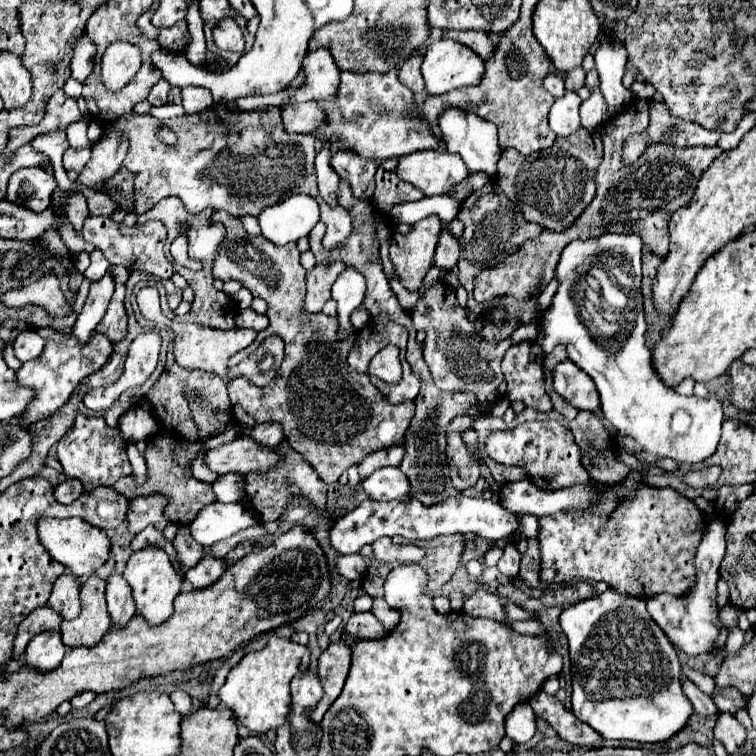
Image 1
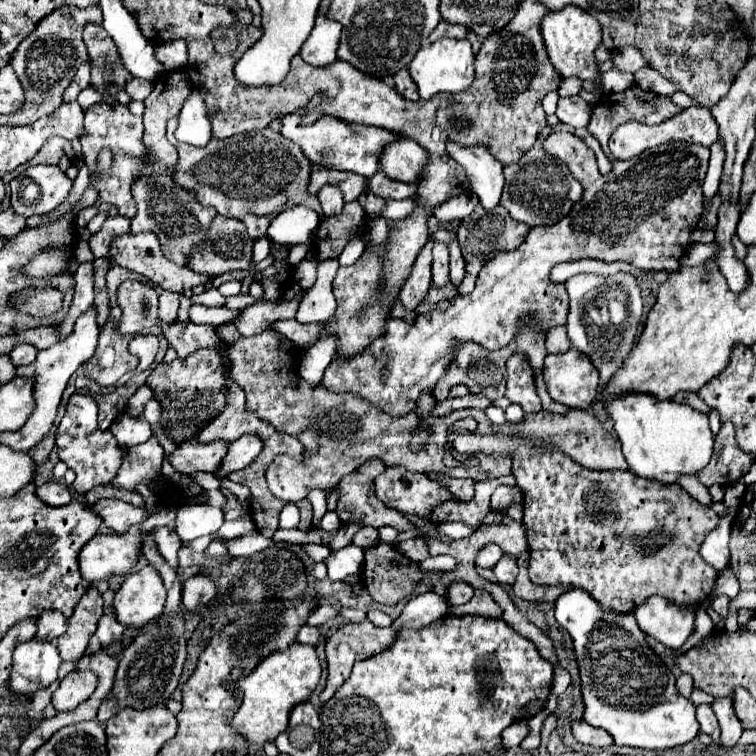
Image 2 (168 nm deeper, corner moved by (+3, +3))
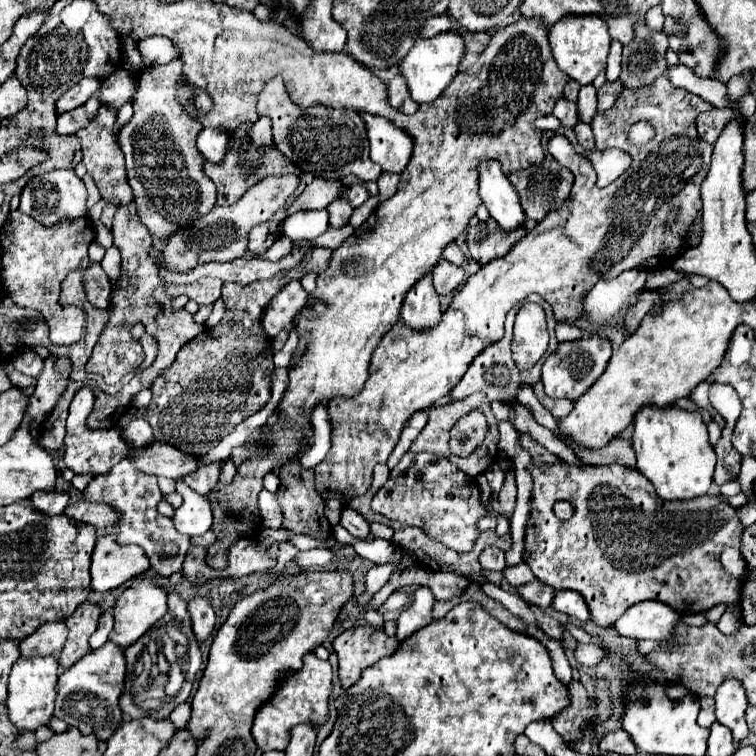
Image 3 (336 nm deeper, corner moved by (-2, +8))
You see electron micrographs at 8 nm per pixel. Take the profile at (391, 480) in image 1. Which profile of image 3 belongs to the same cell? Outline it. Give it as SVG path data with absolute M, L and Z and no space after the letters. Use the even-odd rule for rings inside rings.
M405 453L397 467L391 469L387 483L373 497L371 507L391 521L421 527L431 539L455 551L471 551L479 535L475 523L485 515L479 503L477 481L453 467L445 457L435 457L431 453Z

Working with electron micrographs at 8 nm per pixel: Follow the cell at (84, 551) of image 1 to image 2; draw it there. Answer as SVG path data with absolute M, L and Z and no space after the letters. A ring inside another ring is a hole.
M164 506L158 514L146 518L146 520L140 522L140 524L134 524L134 526L132 526L128 532L124 532L122 536L120 536L120 534L96 534L96 536L82 548L80 558L78 558L82 578L84 578L88 584L98 584L98 582L102 582L102 580L110 580L112 576L128 574L128 572L136 566L136 562L138 562L138 558L140 558L142 536L144 536L148 530L156 528L158 524L162 524L162 526L172 524L174 518L176 518L176 508L174 508L174 506Z

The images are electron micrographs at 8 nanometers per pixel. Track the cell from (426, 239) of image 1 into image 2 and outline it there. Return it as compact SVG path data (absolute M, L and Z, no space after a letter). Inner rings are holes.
M430 238L426 242L426 246L422 248L422 252L418 254L414 266L412 266L412 274L406 280L406 284L400 290L400 302L406 308L406 312L416 312L416 308L424 302L430 286L432 286L432 246L434 240Z

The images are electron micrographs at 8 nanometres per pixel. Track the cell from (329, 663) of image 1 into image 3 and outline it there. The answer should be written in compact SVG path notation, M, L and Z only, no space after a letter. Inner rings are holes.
M353 627L343 631L335 641L333 649L339 655L339 681L341 687L351 687L363 669L377 663L381 657L393 655L399 647L397 637L389 637L377 627Z

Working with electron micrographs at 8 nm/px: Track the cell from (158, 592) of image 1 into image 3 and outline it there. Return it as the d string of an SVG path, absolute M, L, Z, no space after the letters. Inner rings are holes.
M135 577L131 587L121 593L121 597L115 603L115 627L109 635L111 641L115 641L119 647L127 647L135 643L155 621L159 621L167 613L167 593L153 583L151 577Z

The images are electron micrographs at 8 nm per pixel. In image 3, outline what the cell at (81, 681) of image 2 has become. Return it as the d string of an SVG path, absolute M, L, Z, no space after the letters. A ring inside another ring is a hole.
M107 641L95 653L85 655L71 669L61 673L57 683L55 715L63 719L69 727L77 727L83 733L95 733L101 741L107 741L117 725L123 721L123 713L117 701L123 693L126 669L124 650L113 641Z

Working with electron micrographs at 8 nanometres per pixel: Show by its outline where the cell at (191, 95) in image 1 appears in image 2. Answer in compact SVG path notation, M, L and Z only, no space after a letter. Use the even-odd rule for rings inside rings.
M194 88L180 112L180 126L176 130L176 138L180 142L202 148L210 142L210 136L212 132L210 132L210 120L206 116L204 98L198 92L198 88Z

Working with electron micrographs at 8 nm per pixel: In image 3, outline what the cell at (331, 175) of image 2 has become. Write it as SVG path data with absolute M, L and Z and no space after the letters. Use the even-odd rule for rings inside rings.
M313 179L305 191L297 197L297 201L289 207L289 215L301 209L325 209L335 197L347 191L347 185L341 181L329 181L329 179Z

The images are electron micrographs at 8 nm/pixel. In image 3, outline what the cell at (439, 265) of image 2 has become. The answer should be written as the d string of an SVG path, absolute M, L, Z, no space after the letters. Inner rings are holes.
M439 259L439 263L433 267L433 283L439 295L453 295L455 289L463 283L465 279L465 271L453 263L449 263L447 259Z

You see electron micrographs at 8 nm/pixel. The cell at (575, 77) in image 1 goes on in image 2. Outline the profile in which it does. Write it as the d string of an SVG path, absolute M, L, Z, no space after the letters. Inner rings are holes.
M564 78L558 88L558 94L560 94L560 98L566 98L566 96L576 96L580 90L582 90L580 78Z

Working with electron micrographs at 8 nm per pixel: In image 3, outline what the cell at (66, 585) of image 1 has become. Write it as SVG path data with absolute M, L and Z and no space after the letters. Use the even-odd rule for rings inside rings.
M63 621L59 623L43 623L31 637L25 637L21 641L21 655L47 655L55 653L59 657L63 643L67 639L67 625Z

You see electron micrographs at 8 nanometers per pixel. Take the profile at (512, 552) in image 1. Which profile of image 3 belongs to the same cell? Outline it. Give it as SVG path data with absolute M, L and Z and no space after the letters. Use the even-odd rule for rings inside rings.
M519 563L519 565L513 565L513 567L505 567L503 569L503 577L513 585L513 587L519 587L519 585L525 585L529 581L533 581L533 573L531 569L525 565L525 563Z

